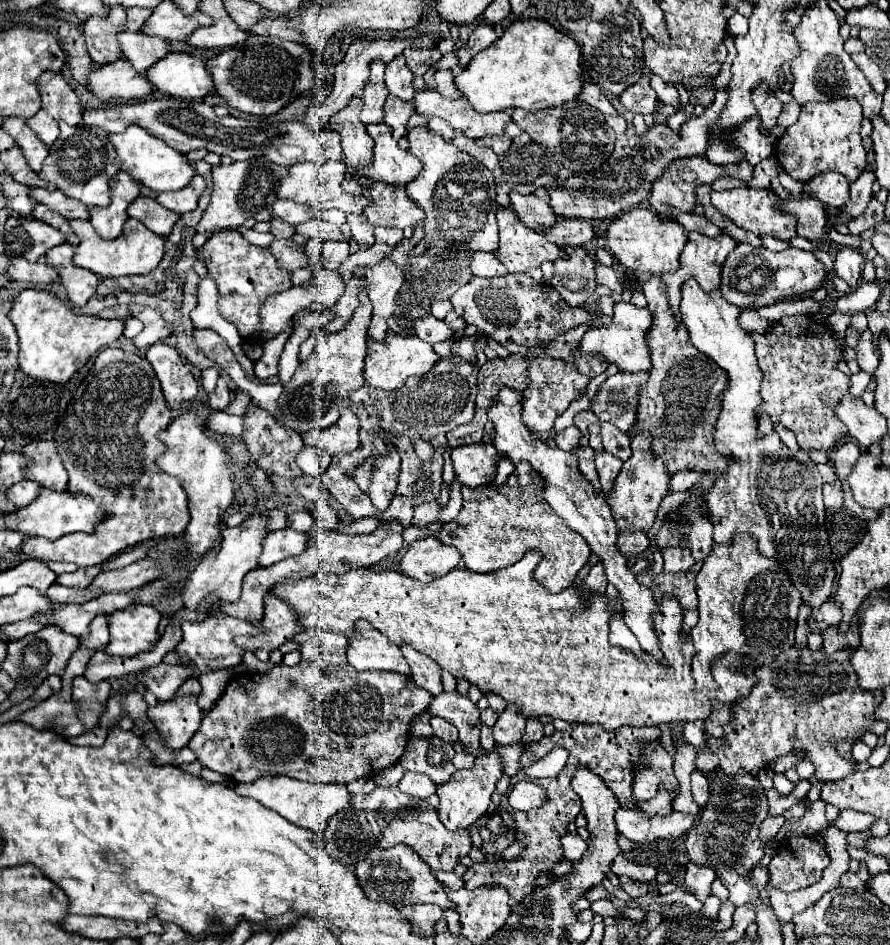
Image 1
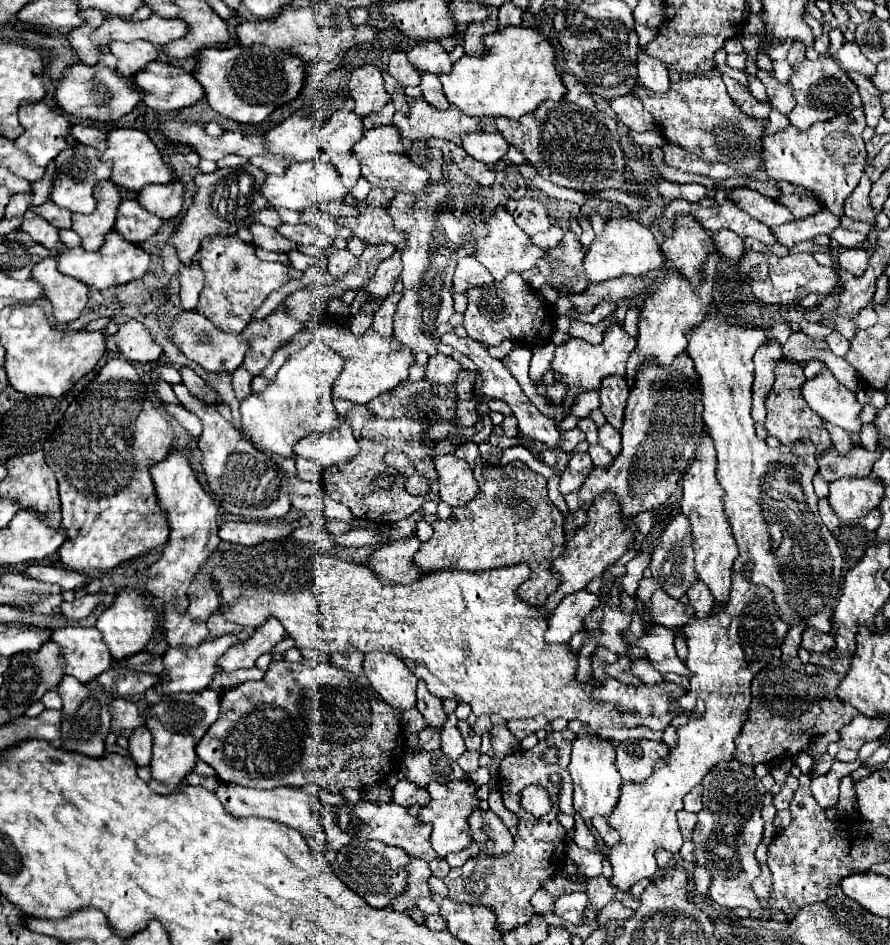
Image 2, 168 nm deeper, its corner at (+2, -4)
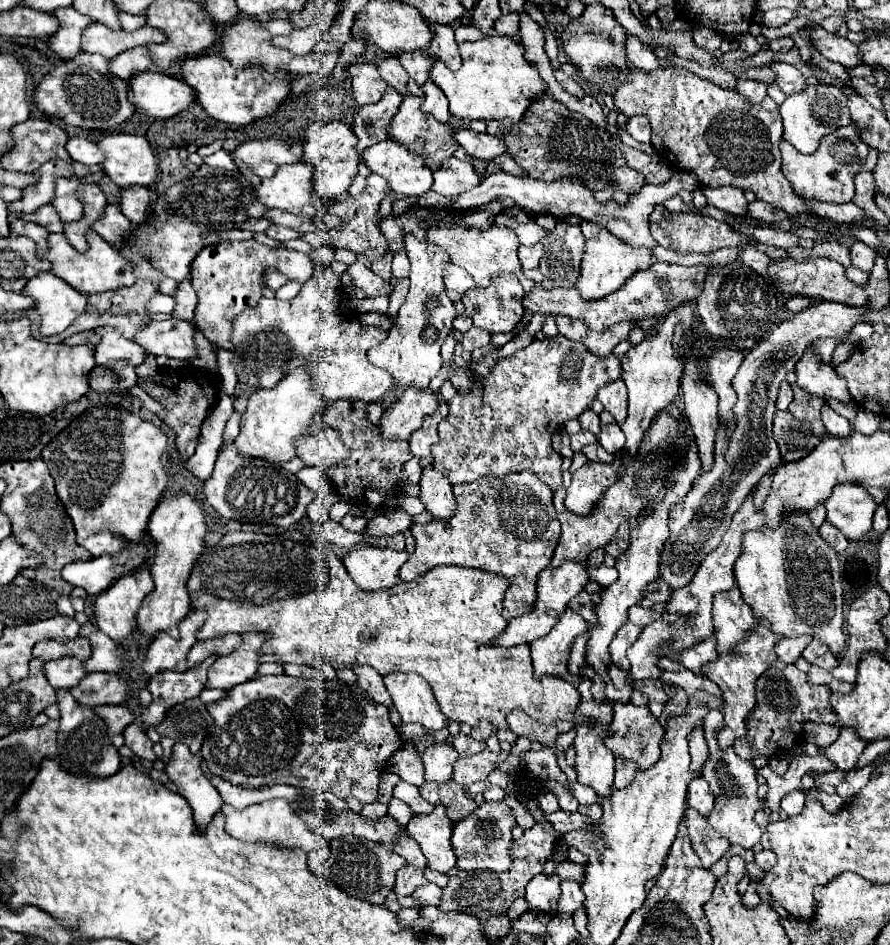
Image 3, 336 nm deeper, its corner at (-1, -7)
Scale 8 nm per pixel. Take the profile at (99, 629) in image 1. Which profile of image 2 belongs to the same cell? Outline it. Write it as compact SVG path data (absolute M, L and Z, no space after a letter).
M56 628L52 632L52 640L62 646L62 654L66 658L64 674L70 674L84 684L108 670L114 662L110 650L102 642L102 634L96 628Z

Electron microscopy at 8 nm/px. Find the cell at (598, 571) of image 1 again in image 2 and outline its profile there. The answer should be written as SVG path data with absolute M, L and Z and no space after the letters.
M584 588L564 596L550 618L546 642L568 642L572 634L584 628L584 618L592 614L592 610L596 610L598 604L600 604L600 596Z

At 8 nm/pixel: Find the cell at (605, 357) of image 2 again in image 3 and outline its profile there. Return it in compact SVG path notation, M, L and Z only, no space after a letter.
M563 335L531 341L525 349L511 357L497 359L495 367L485 377L475 377L471 389L455 393L449 401L449 415L439 423L439 443L433 445L433 467L443 473L451 485L477 481L485 475L503 477L509 473L531 471L551 491L561 487L562 457L552 448L553 429L577 419L597 397L597 389L621 377L621 361L615 355L597 357L585 349L583 343L571 341Z

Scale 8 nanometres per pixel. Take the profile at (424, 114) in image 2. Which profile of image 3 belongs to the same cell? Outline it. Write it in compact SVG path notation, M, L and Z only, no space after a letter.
M407 95L403 97L403 103L397 111L397 115L391 119L389 127L387 127L387 137L405 145L411 153L415 155L421 155L427 163L435 163L435 165L441 165L445 159L449 159L453 155L453 151L459 147L453 139L451 139L451 127L447 123L439 123L437 119L433 117L425 117L421 113L421 107L419 107L419 97L413 97L413 95Z

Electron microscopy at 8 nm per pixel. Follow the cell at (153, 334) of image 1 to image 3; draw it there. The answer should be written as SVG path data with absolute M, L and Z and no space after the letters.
M97 329L101 341L95 345L95 367L105 367L111 361L129 361L139 365L145 357L145 351L135 343L119 335L117 329Z

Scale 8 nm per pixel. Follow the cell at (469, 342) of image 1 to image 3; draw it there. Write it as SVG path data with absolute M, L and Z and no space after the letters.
M407 389L397 403L393 403L379 419L377 429L387 441L409 441L409 437L421 427L423 419L437 409L435 393L421 393Z

